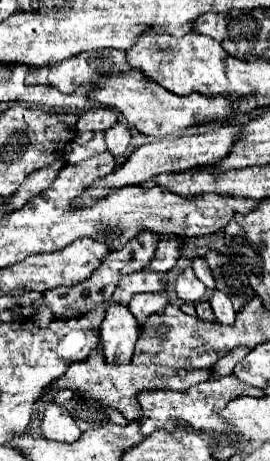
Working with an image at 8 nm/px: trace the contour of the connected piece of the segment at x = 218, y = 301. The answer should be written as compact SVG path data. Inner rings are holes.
M216 290L212 294L210 304L212 304L212 310L214 310L214 314L216 314L216 318L218 318L220 324L234 324L236 322L236 312L234 312L232 302L228 300L228 296L224 296L222 292Z

